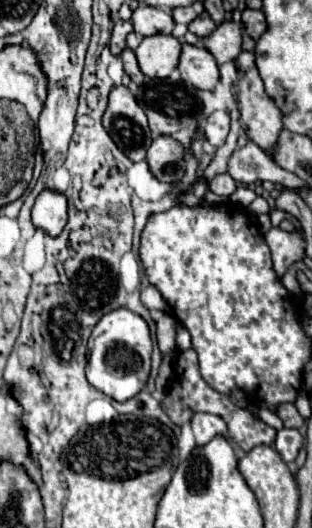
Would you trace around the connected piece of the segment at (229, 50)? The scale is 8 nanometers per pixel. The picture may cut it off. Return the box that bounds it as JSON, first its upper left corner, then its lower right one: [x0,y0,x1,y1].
[202,20,242,64]

